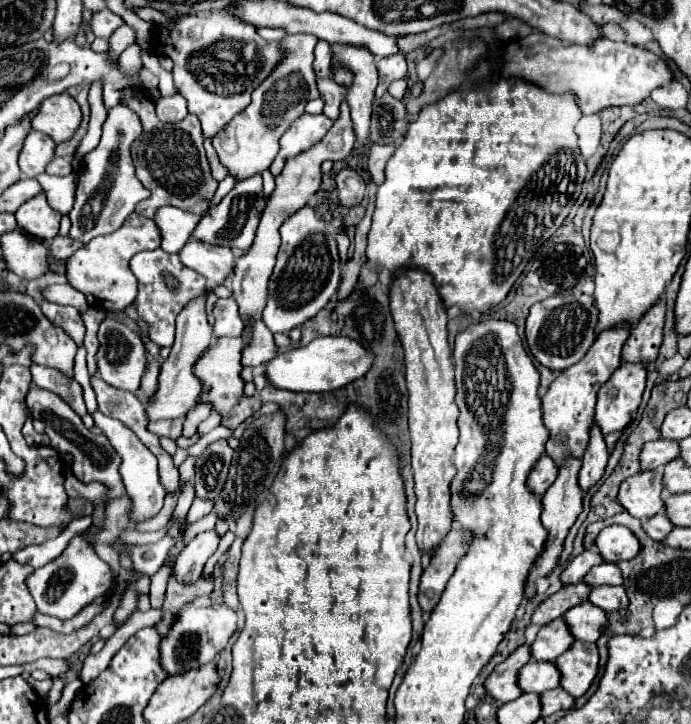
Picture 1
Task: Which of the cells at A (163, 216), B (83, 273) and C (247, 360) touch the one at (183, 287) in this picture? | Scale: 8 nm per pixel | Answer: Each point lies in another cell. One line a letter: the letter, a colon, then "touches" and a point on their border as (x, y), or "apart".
A: touches (167, 252)
B: touches (137, 293)
C: apart

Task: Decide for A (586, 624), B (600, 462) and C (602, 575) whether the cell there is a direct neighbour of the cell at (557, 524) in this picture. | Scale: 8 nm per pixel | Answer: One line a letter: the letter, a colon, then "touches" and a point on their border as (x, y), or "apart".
A: apart
B: touches (577, 478)
C: apart

